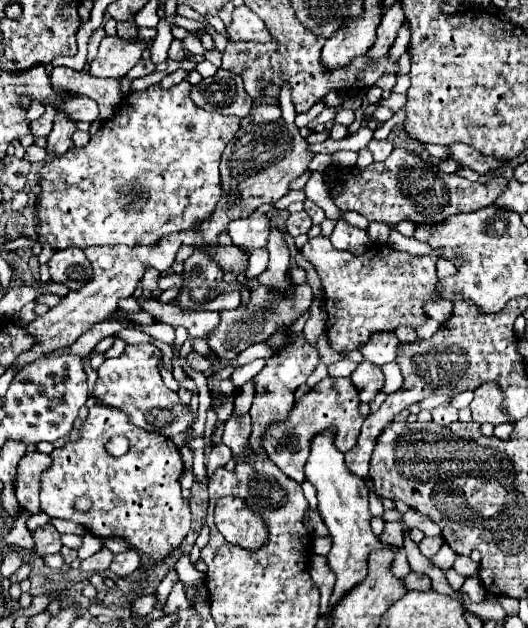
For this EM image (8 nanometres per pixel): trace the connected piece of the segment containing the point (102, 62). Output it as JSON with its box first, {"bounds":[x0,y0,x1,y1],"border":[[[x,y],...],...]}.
{"bounds":[88,36,144,78],"border":[[[106,36],[98,48],[96,58],[90,62],[88,74],[96,78],[124,78],[130,68],[140,60],[144,50],[144,42],[136,40],[120,40],[118,36]]]}

